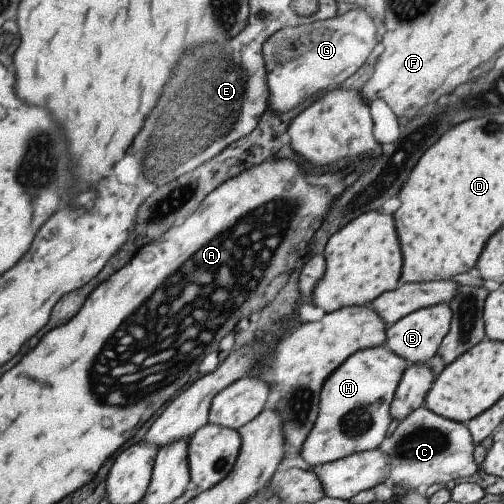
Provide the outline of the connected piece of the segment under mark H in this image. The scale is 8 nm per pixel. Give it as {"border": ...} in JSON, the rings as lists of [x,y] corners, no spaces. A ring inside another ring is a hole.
{"border":[[[379,345],[355,351],[325,379],[319,393],[316,419],[299,448],[301,458],[310,468],[378,448],[391,420],[389,403],[403,371],[410,365]]]}

